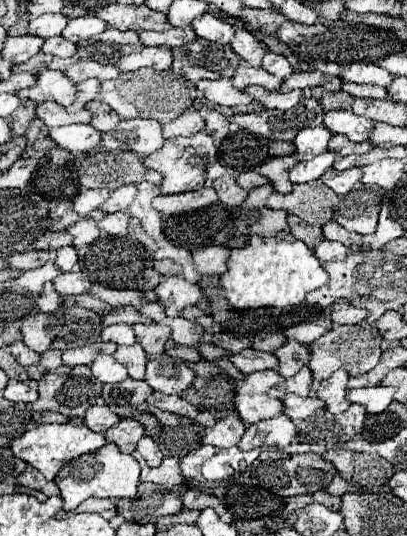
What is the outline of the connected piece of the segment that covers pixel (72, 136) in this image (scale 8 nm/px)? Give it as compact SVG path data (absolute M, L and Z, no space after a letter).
M88 123L88 125L66 125L66 127L54 127L48 131L48 137L56 143L56 147L50 151L50 159L64 163L66 153L80 155L96 149L100 145L100 133Z

